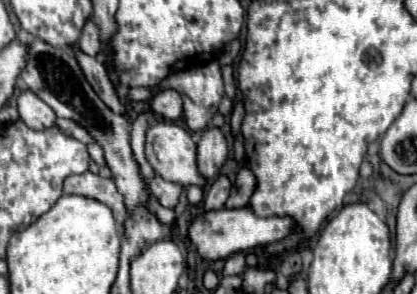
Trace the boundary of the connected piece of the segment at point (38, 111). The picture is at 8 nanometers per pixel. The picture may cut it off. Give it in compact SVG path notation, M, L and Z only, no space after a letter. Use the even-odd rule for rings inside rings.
M23 91L17 97L17 111L21 121L31 129L47 129L55 123L53 109L37 95L33 95L33 91Z

